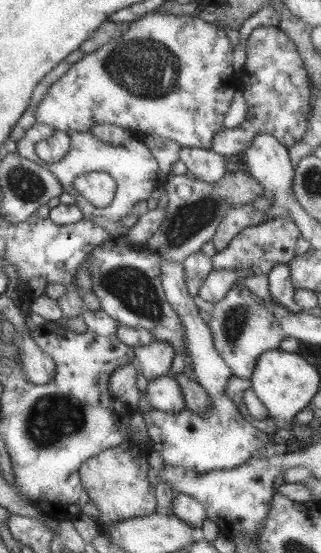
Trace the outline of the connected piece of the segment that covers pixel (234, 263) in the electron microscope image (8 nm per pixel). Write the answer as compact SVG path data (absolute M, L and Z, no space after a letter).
M290 216L265 220L257 226L246 227L233 238L225 249L212 257L213 269L239 270L251 268L253 275L268 274L279 263L289 263L295 257L295 244L301 237L300 229Z

